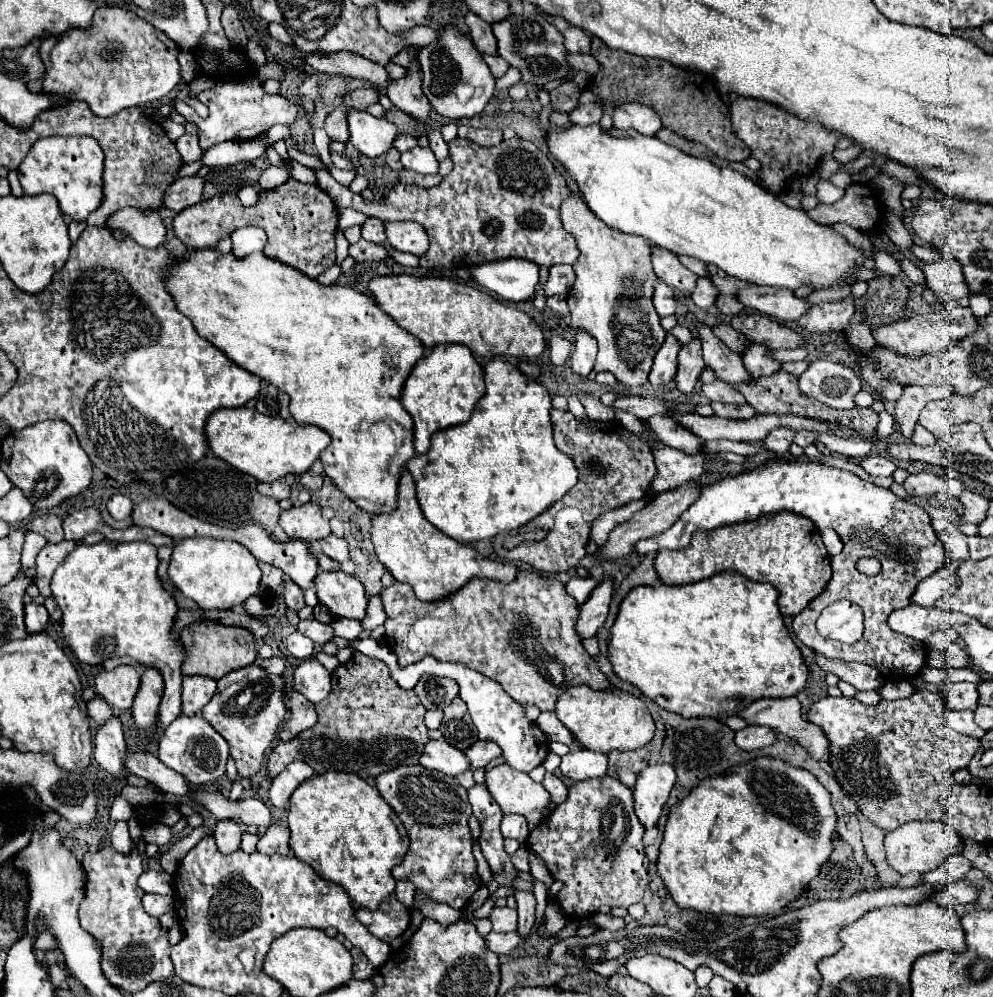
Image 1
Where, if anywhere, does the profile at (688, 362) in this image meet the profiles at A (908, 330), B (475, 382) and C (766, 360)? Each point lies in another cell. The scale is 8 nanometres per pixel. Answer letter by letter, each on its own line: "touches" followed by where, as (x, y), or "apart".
A: apart
B: apart
C: apart

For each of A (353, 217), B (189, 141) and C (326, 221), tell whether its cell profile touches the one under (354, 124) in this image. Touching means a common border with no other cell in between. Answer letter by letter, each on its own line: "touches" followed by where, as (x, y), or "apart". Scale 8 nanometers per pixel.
A: apart
B: apart
C: apart

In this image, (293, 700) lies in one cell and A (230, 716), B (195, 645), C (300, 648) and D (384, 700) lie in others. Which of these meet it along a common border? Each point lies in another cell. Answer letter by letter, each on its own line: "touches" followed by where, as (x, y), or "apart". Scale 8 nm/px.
A: touches (286, 708)
B: apart
C: apart
D: touches (305, 729)

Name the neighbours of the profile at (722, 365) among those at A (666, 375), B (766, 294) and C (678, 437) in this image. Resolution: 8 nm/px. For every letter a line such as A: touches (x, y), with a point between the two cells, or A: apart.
A: apart
B: apart
C: apart

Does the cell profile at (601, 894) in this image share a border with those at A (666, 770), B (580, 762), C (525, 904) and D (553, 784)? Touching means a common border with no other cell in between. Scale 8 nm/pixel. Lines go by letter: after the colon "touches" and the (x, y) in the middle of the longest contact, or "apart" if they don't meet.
A: touches (635, 812)
B: touches (589, 778)
C: apart
D: touches (566, 797)

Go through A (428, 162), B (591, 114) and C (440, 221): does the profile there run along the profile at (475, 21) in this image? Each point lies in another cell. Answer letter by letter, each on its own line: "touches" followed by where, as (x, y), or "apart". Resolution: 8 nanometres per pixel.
A: apart
B: apart
C: apart

